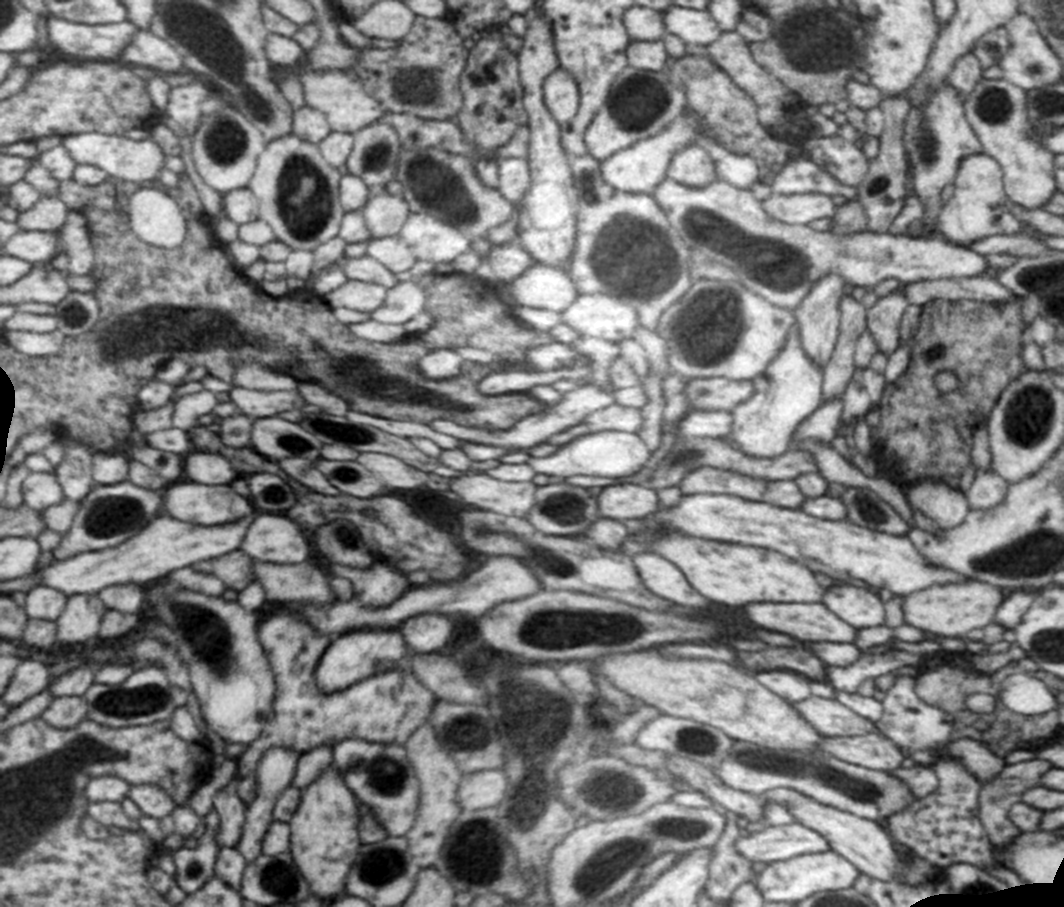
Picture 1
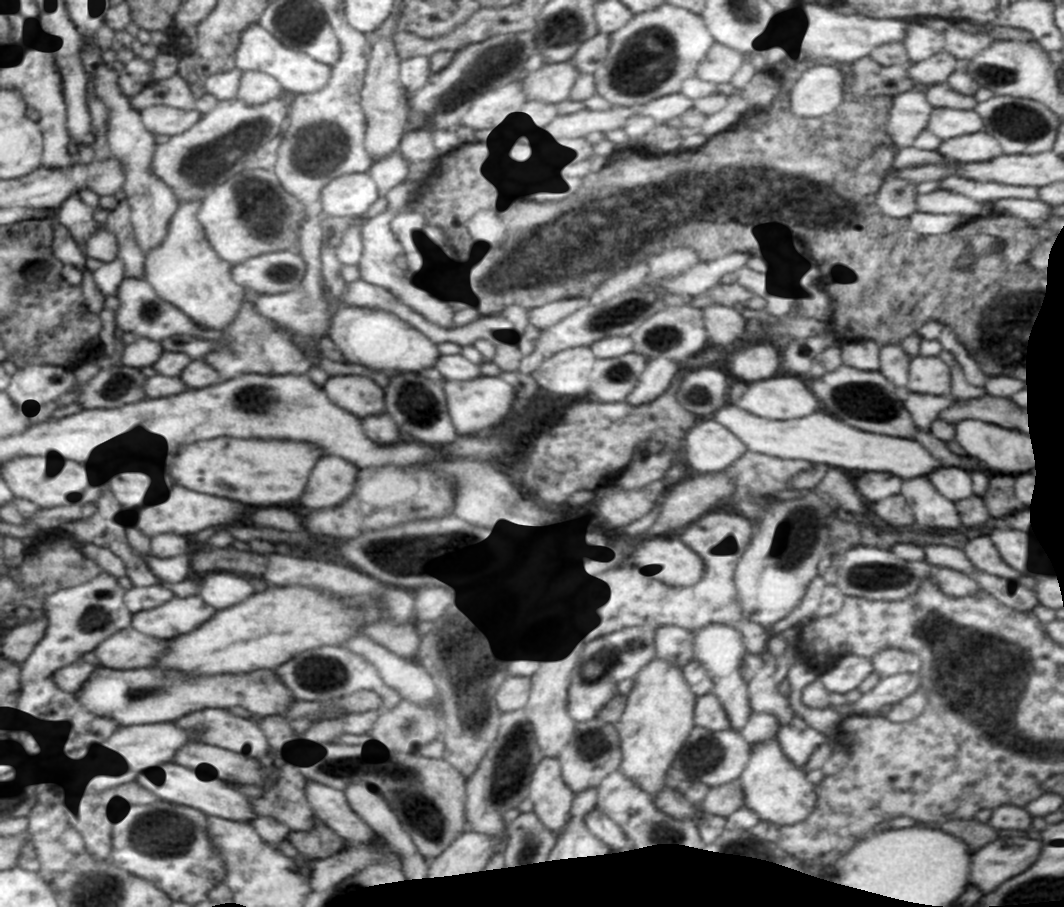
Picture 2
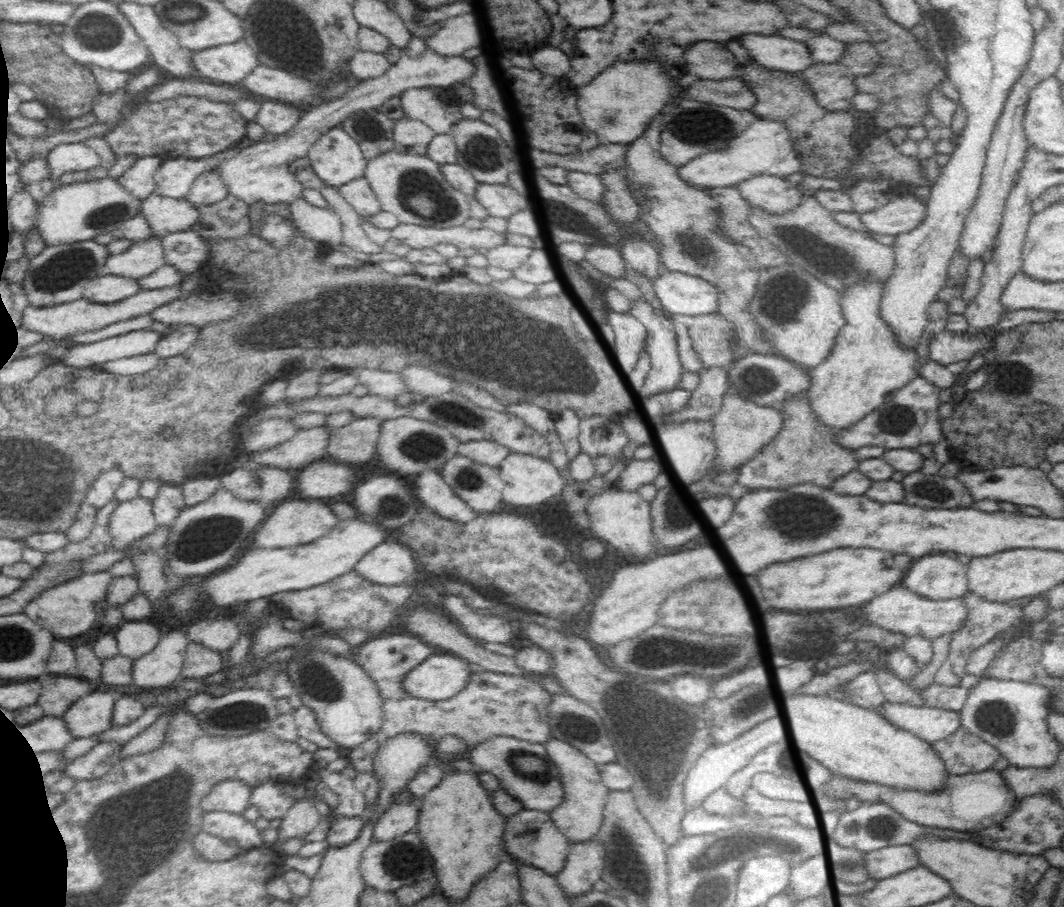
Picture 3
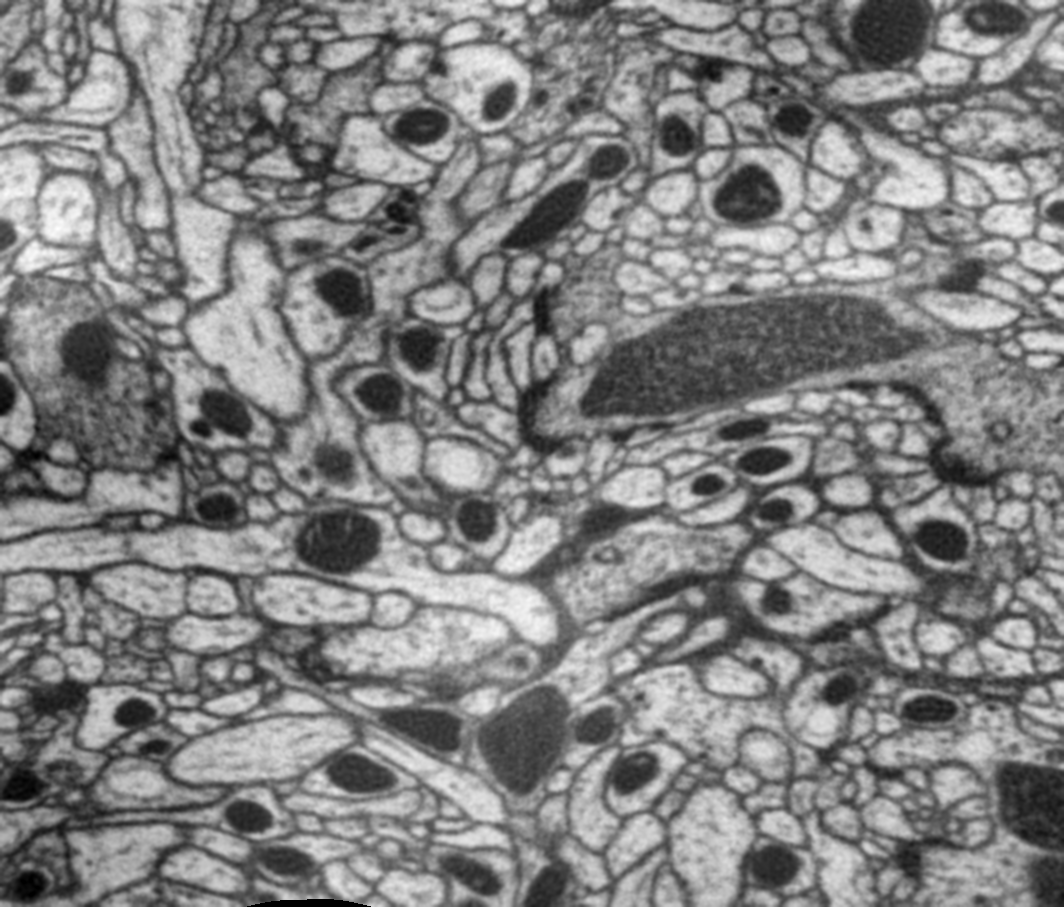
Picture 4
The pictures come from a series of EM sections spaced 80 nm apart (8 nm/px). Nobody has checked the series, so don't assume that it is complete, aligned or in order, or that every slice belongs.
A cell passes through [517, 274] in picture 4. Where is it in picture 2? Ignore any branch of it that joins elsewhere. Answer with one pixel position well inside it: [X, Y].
[417, 146]

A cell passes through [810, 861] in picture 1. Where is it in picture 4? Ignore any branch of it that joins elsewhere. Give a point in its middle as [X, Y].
[191, 867]

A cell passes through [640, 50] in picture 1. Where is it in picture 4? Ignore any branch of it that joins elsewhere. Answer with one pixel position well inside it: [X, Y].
[387, 97]

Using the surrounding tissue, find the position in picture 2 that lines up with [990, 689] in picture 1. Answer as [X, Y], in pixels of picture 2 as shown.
[15, 569]

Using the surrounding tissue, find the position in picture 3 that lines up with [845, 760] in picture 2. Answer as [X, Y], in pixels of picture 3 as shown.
[266, 886]

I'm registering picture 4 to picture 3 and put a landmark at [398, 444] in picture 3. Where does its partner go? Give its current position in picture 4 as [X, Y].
[785, 457]

